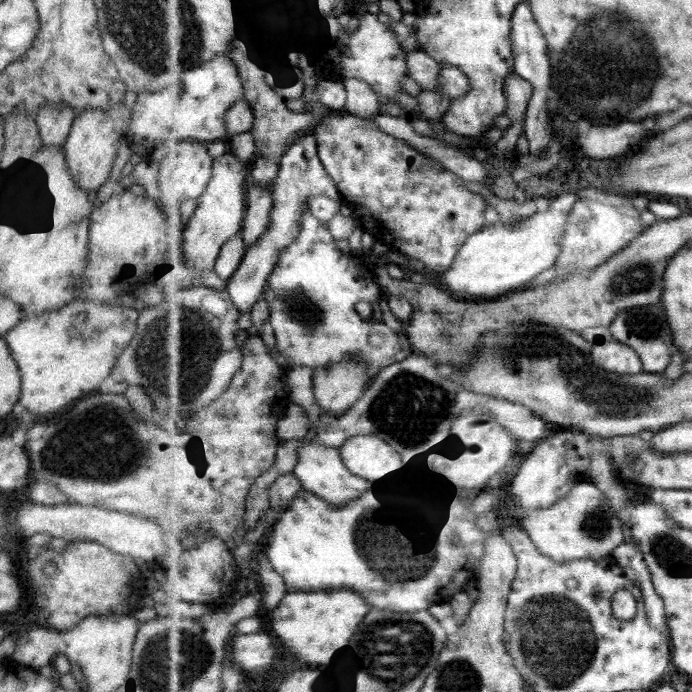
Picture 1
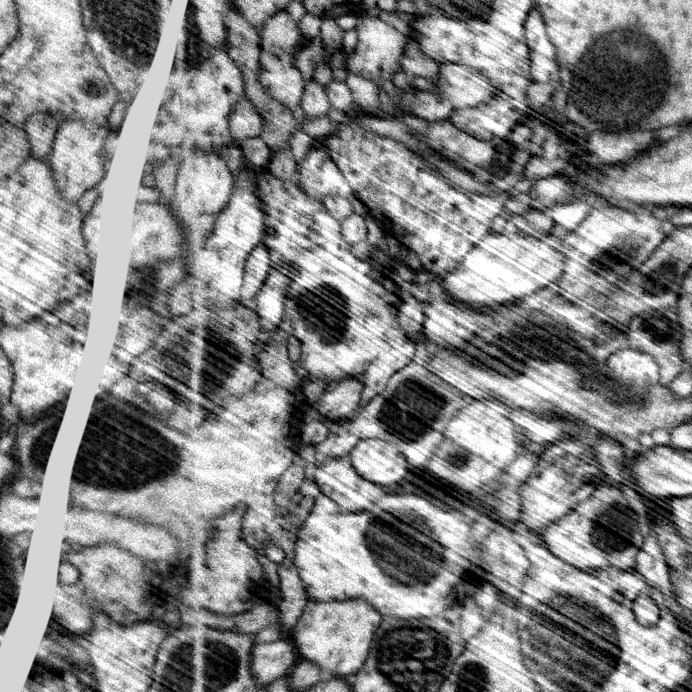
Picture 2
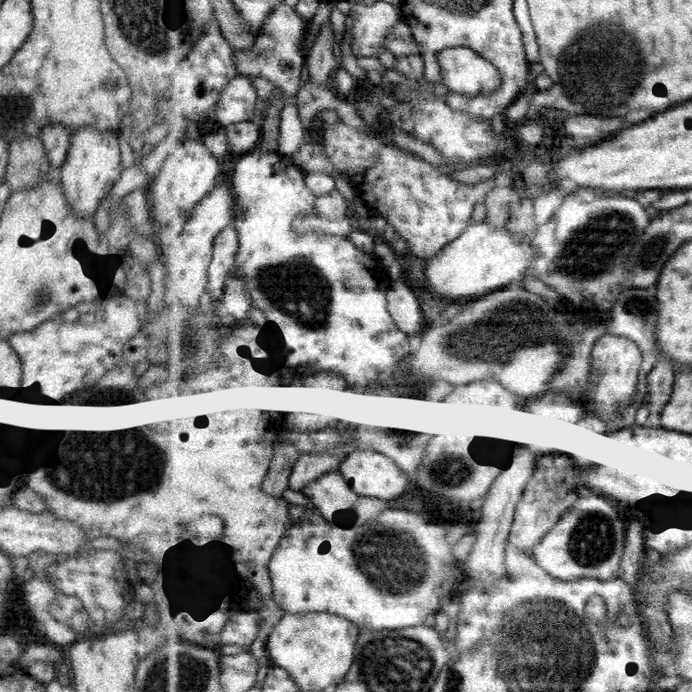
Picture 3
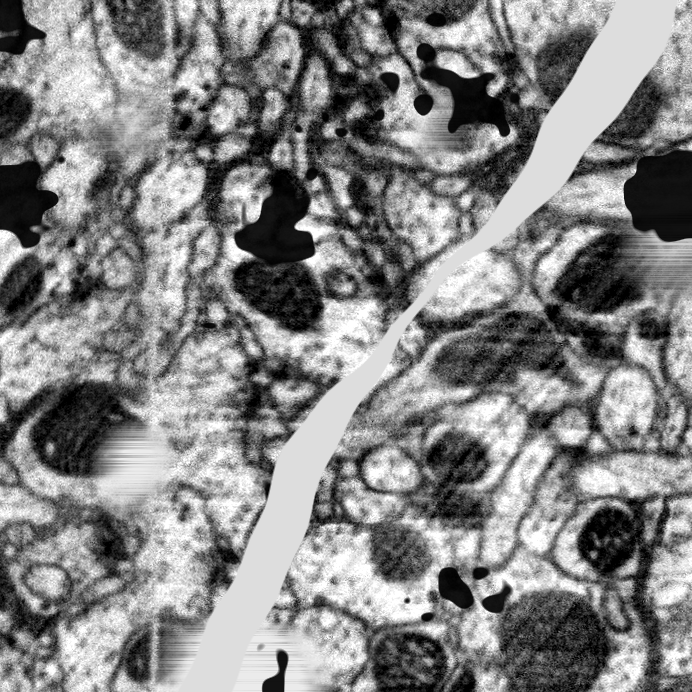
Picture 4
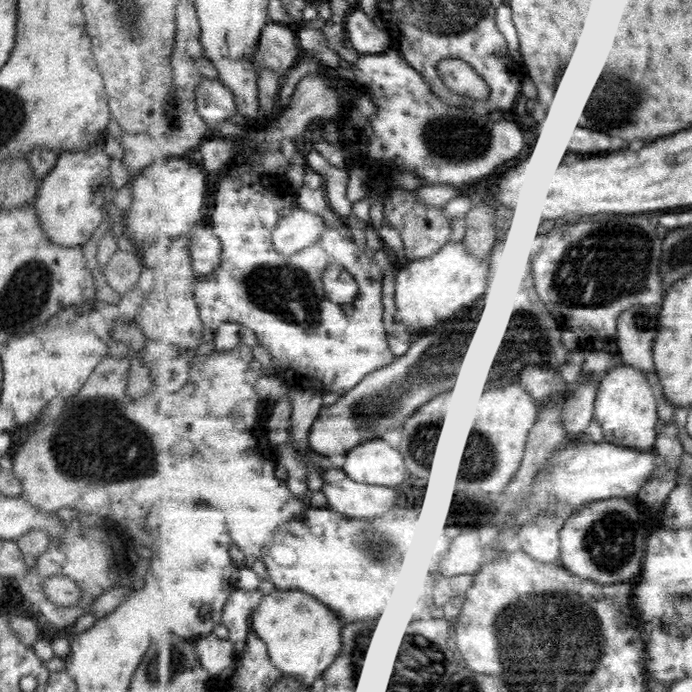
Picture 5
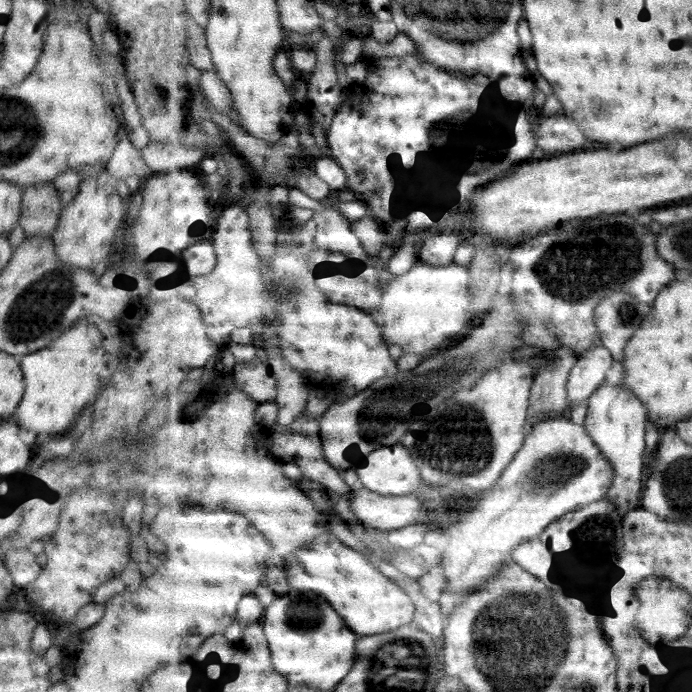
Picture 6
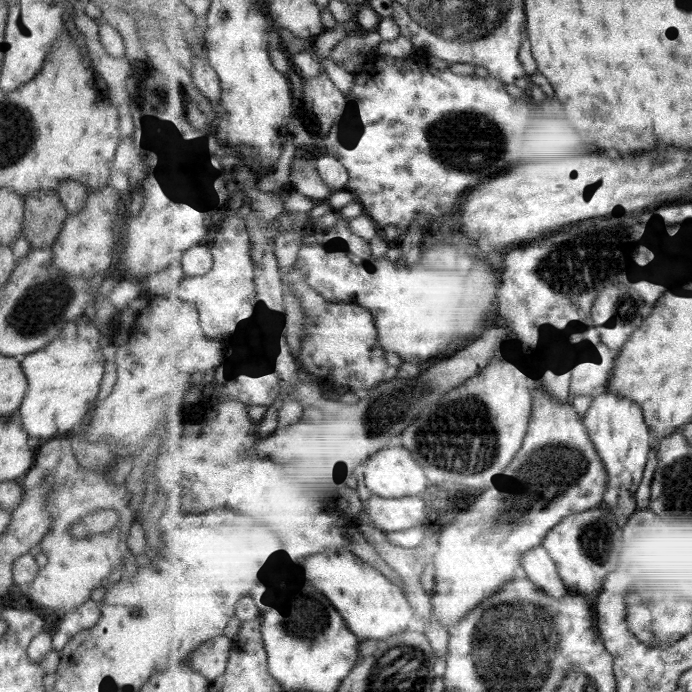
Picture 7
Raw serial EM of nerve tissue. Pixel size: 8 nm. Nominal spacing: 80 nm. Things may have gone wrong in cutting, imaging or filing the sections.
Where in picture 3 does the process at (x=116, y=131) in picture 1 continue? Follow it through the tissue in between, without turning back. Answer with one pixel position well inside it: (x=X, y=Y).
(x=92, y=167)

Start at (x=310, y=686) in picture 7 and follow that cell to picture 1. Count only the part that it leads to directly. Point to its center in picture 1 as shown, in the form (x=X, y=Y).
(x=316, y=627)

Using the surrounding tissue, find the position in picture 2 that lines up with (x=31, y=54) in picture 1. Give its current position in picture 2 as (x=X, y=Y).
(x=15, y=49)

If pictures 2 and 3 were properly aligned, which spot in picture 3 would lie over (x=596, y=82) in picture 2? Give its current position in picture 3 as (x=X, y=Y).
(x=580, y=64)

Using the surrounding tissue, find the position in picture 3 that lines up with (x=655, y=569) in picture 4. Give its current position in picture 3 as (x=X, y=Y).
(x=639, y=572)

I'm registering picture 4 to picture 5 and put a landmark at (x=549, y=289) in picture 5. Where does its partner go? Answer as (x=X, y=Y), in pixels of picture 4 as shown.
(x=549, y=292)

